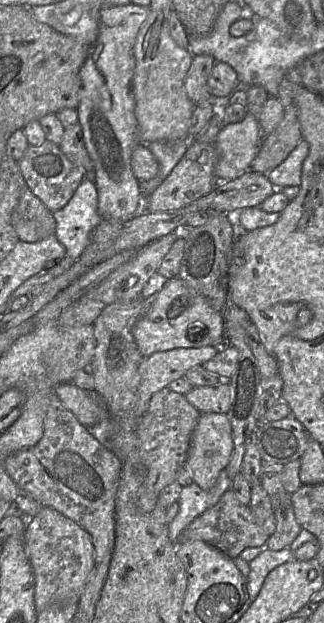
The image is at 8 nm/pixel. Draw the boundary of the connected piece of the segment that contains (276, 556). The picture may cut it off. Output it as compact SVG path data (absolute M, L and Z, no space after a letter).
M265 547L260 555L250 561L250 572L247 577L247 593L250 601L255 600L266 576L273 569L292 560L294 560L294 551L290 548L272 551Z

